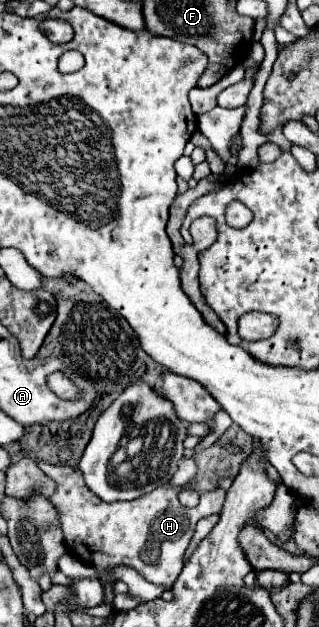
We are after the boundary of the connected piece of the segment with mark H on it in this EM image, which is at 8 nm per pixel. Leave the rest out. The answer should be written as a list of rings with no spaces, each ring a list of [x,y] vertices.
[[[42,458],[36,462],[40,470],[44,470],[44,474],[58,484],[58,490],[54,496],[50,496],[50,500],[60,512],[60,524],[70,552],[100,572],[108,572],[118,564],[128,564],[156,585],[172,586],[176,582],[180,570],[184,568],[182,556],[190,538],[194,536],[198,520],[221,512],[226,498],[226,490],[216,486],[202,494],[196,508],[186,508],[178,502],[180,488],[170,488],[166,484],[142,498],[108,504],[88,490],[80,470],[70,466],[52,466]]]

